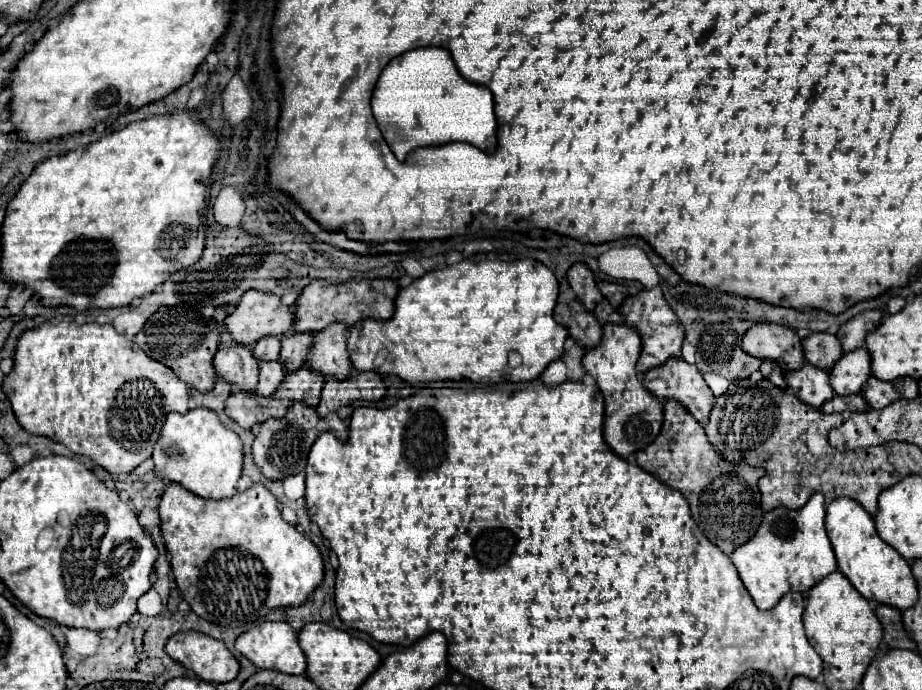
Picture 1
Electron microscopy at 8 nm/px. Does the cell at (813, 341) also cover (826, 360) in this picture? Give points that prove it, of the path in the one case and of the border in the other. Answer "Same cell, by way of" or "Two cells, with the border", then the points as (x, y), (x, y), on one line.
Same cell, by way of (818, 351)

